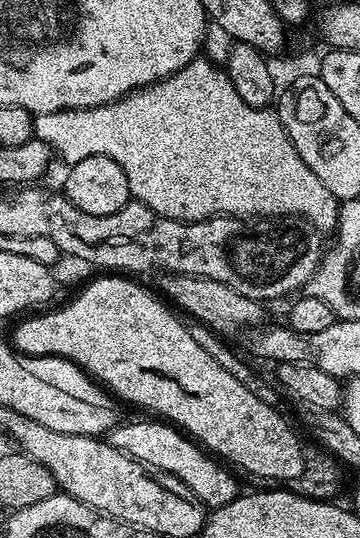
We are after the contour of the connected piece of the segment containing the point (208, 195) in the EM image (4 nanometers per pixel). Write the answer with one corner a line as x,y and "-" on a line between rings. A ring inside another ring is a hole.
195,58
171,76
147,88
136,88
110,104
37,114
33,139
48,145
51,153
57,159
59,156
66,166
93,156
112,158
124,170
124,178
128,178
131,197
164,218
189,222
208,220
212,216
300,216
319,233
333,233
338,226
340,201
308,170
304,158
296,154
296,146
292,146
277,111
248,106
236,94
236,86
232,86
225,71
212,61
202,59

